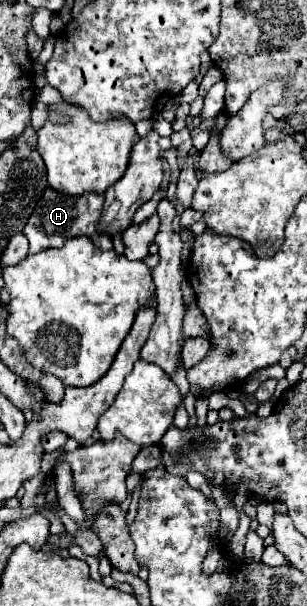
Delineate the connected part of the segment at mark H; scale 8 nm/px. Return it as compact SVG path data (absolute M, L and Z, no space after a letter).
M45 190L41 200L37 202L29 222L23 228L23 234L27 236L27 240L31 244L29 252L33 254L39 250L45 250L45 248L61 248L61 244L69 236L77 236L77 234L91 236L95 240L95 244L101 248L113 248L111 236L97 232L101 208L103 208L103 194L97 194L97 192L85 192L81 196L67 196L57 190Z

